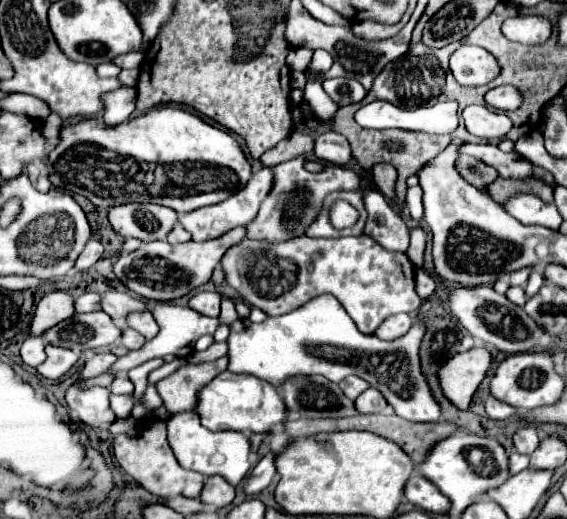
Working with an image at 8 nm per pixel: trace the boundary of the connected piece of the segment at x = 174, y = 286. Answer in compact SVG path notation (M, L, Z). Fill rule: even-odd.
M236 227L228 233L224 233L218 239L212 241L204 241L204 243L180 243L180 245L170 245L166 241L152 241L146 247L136 249L134 253L128 255L120 255L120 259L114 265L114 275L136 295L146 297L146 299L156 299L156 301L172 301L178 299L186 293L190 293L192 289L204 285L214 267L220 263L222 255L238 241L242 241L246 237L246 229L244 227ZM144 269L152 269L154 275L158 275L160 279L146 279L146 273L142 273Z

